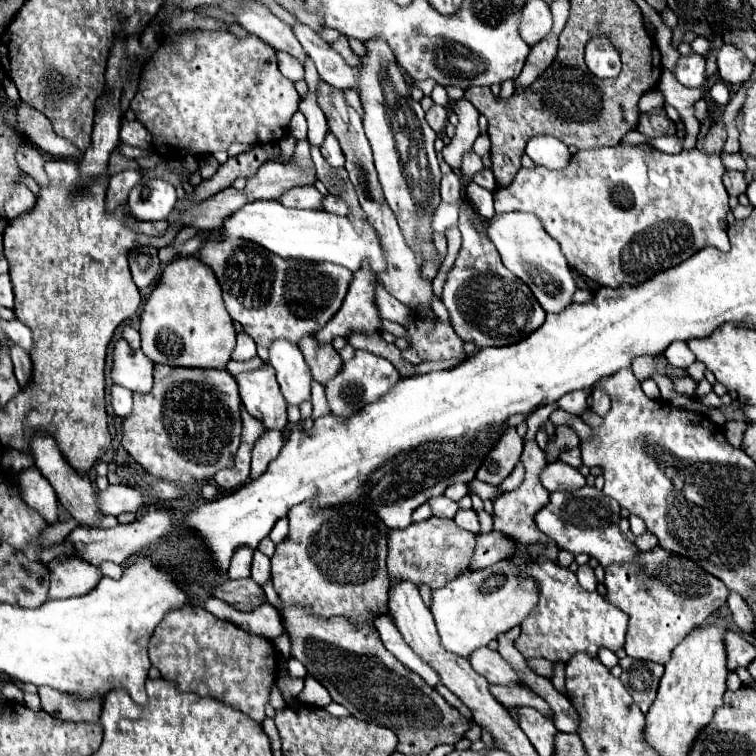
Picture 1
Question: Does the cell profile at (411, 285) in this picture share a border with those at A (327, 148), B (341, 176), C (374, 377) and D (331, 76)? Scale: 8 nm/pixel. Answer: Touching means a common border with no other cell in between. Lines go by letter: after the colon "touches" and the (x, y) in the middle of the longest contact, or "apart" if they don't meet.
A: touches (339, 146)
B: touches (355, 192)
C: apart
D: touches (331, 84)

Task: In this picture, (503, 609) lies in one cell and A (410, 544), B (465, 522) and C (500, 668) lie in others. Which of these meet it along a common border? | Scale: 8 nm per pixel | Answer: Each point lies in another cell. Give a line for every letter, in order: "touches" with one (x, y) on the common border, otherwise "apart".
A: touches (447, 583)
B: apart
C: touches (475, 649)

